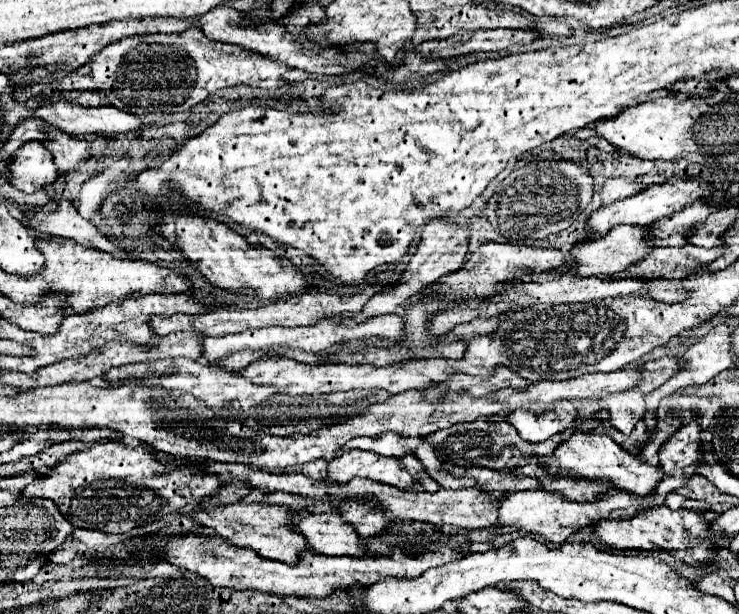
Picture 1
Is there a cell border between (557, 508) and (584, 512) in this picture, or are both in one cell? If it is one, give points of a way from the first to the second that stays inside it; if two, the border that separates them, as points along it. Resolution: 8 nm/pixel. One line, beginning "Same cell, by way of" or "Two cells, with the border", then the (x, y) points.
Same cell, by way of (571, 509)

